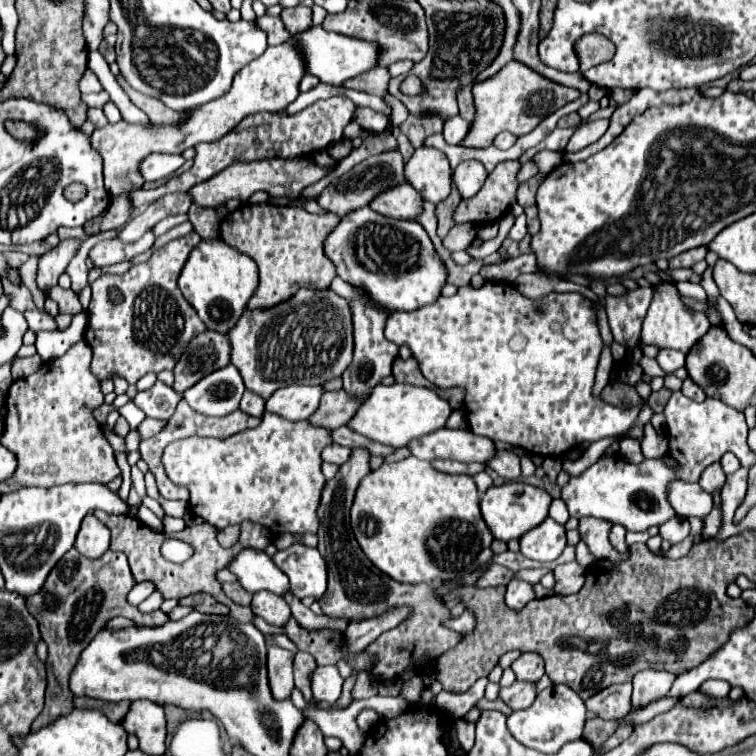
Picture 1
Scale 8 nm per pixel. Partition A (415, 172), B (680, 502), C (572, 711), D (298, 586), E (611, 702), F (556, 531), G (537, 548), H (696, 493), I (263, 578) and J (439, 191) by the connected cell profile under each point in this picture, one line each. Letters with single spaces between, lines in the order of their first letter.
A J
B H
C
D
E
F G
I

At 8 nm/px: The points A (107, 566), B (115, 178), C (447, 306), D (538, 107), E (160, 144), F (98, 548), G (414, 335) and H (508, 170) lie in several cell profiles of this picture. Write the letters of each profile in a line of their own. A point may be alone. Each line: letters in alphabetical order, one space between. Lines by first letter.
A
B E
C G
D
F
H

